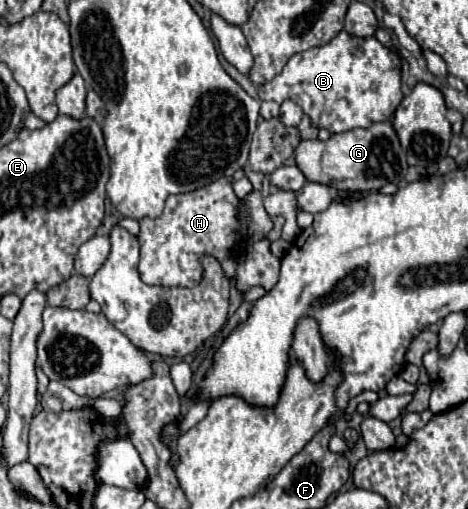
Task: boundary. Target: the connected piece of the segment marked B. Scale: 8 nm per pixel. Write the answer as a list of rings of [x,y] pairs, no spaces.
[[[341,31],[333,41],[293,55],[285,69],[277,77],[273,77],[273,81],[261,85],[259,97],[271,99],[275,103],[283,103],[285,99],[295,101],[303,109],[303,113],[311,117],[313,125],[323,127],[329,133],[343,133],[355,127],[369,127],[375,121],[387,121],[403,99],[401,59],[395,51],[381,45],[375,37],[353,37],[347,31]]]

